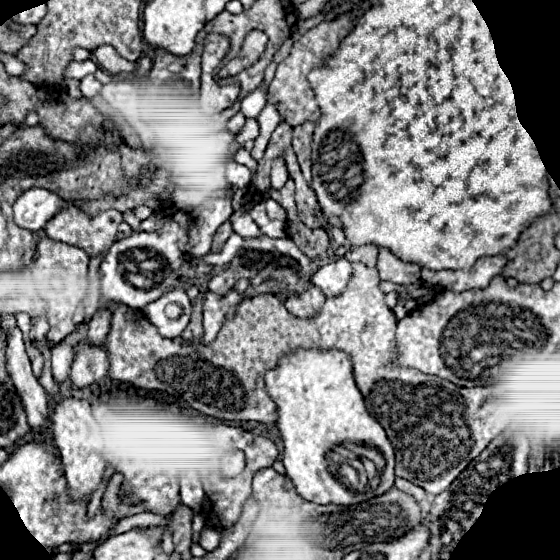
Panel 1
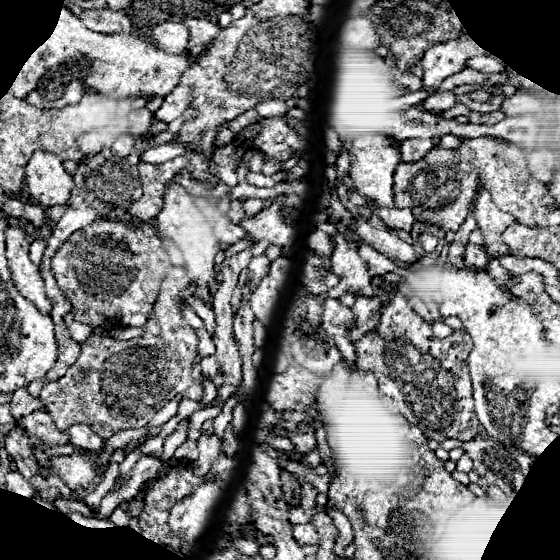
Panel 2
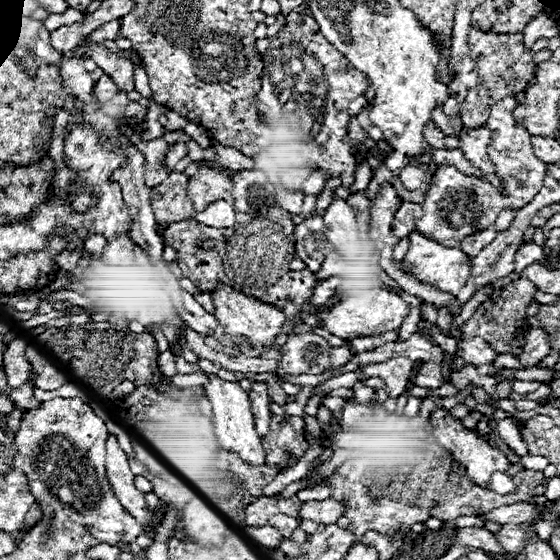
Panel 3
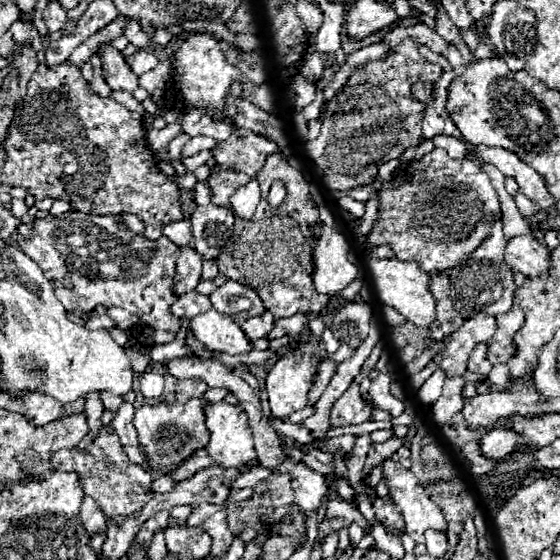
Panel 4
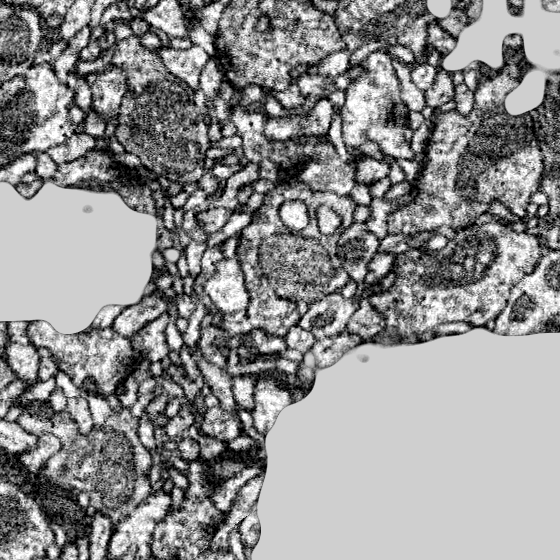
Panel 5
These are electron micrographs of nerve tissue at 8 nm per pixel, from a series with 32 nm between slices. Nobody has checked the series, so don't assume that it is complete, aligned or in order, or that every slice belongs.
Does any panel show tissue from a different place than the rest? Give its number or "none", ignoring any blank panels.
1

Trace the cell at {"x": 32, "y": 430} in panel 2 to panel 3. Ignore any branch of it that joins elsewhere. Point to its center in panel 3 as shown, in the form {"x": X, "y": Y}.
{"x": 17, "y": 369}

